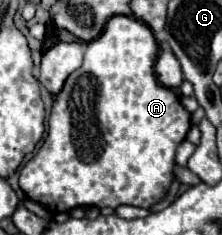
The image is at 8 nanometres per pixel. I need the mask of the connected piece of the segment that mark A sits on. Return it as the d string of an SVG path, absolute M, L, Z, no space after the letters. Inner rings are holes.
M112 16L100 38L88 42L84 64L68 76L62 92L54 100L48 138L38 154L20 170L20 188L30 200L58 214L70 212L76 206L118 208L120 204L130 204L150 208L166 196L174 180L176 148L186 138L192 124L188 110L180 104L176 94L156 80L154 58L158 50L160 46L152 30L132 16ZM92 112L100 136L92 136Z

